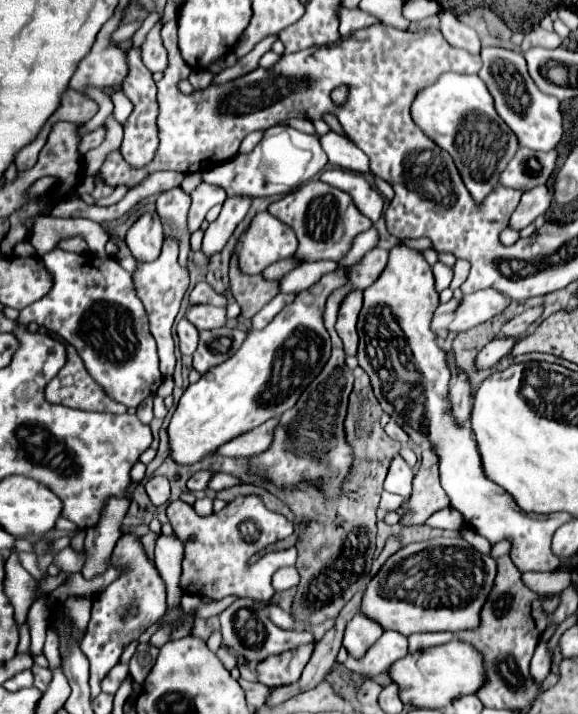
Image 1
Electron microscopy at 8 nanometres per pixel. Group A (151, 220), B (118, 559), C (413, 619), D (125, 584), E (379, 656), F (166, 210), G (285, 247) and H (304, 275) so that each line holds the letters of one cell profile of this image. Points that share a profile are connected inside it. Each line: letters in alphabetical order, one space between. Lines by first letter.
A
B D
C
E
F
G
H

